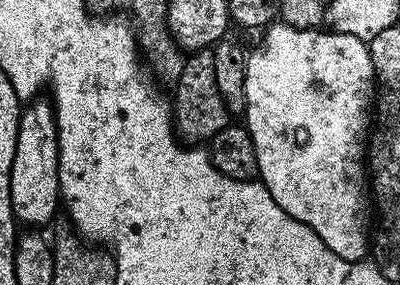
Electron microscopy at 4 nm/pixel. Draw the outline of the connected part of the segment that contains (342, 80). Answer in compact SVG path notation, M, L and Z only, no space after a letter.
M277 22L264 33L261 45L254 52L250 51L246 55L247 78L245 79L245 111L243 113L243 123L251 134L251 142L255 142L255 154L257 155L257 176L266 190L299 222L311 226L319 238L339 258L361 262L365 256L371 252L371 228L369 232L369 210L371 214L371 196L367 191L367 133L371 128L371 109L375 104L375 77L373 74L373 63L369 53L368 43L359 38L337 33L330 30L295 30L291 26Z

